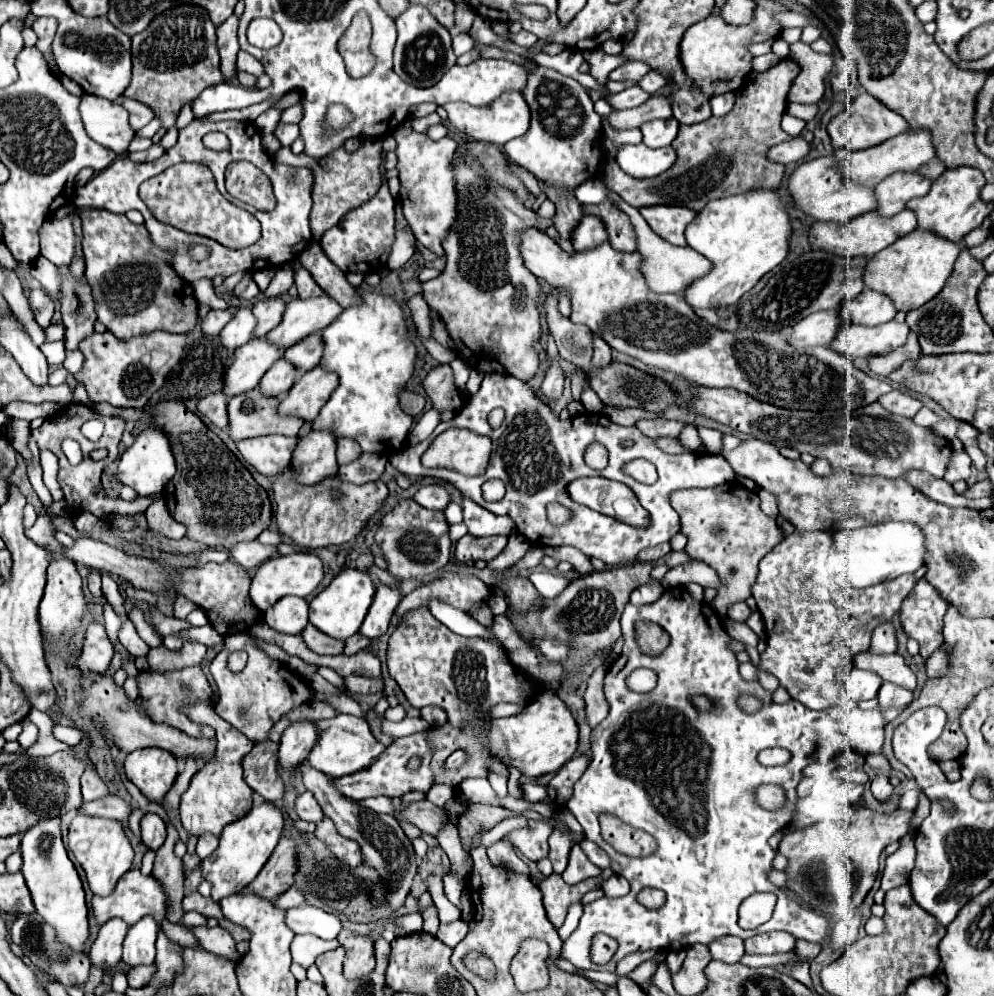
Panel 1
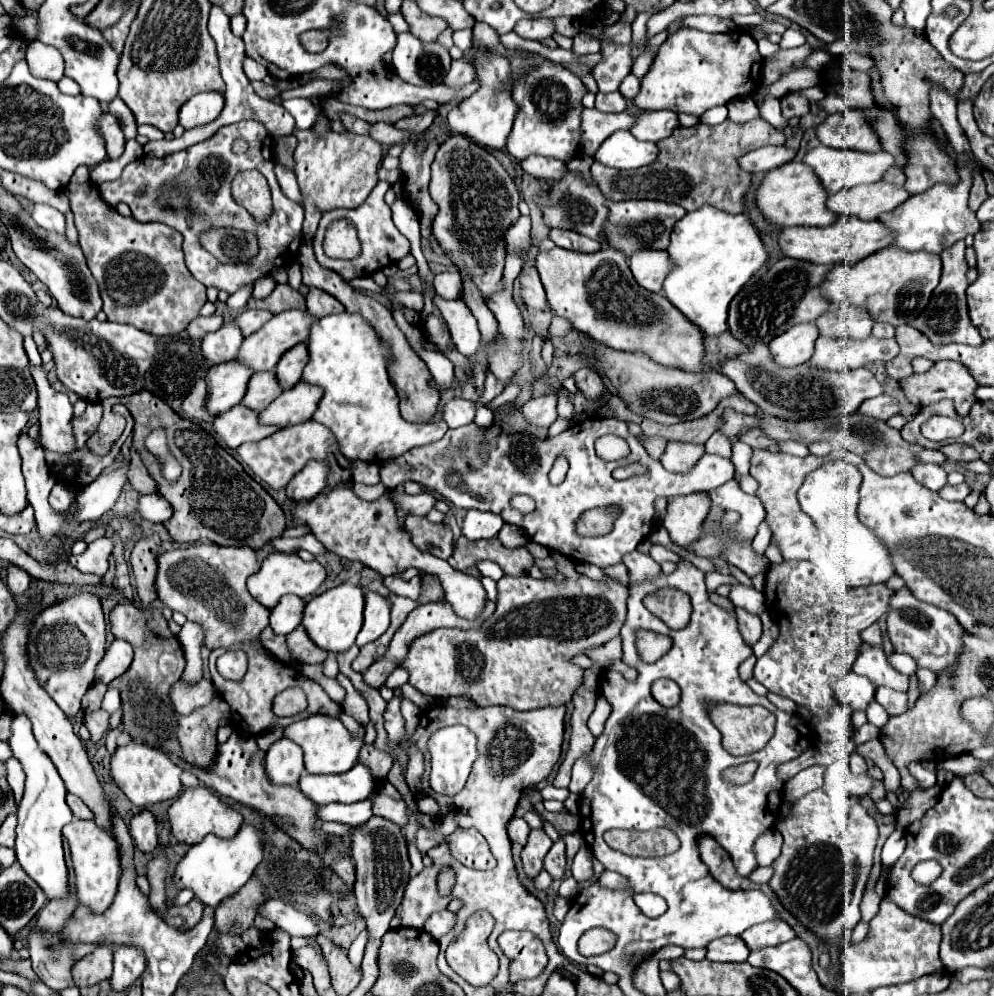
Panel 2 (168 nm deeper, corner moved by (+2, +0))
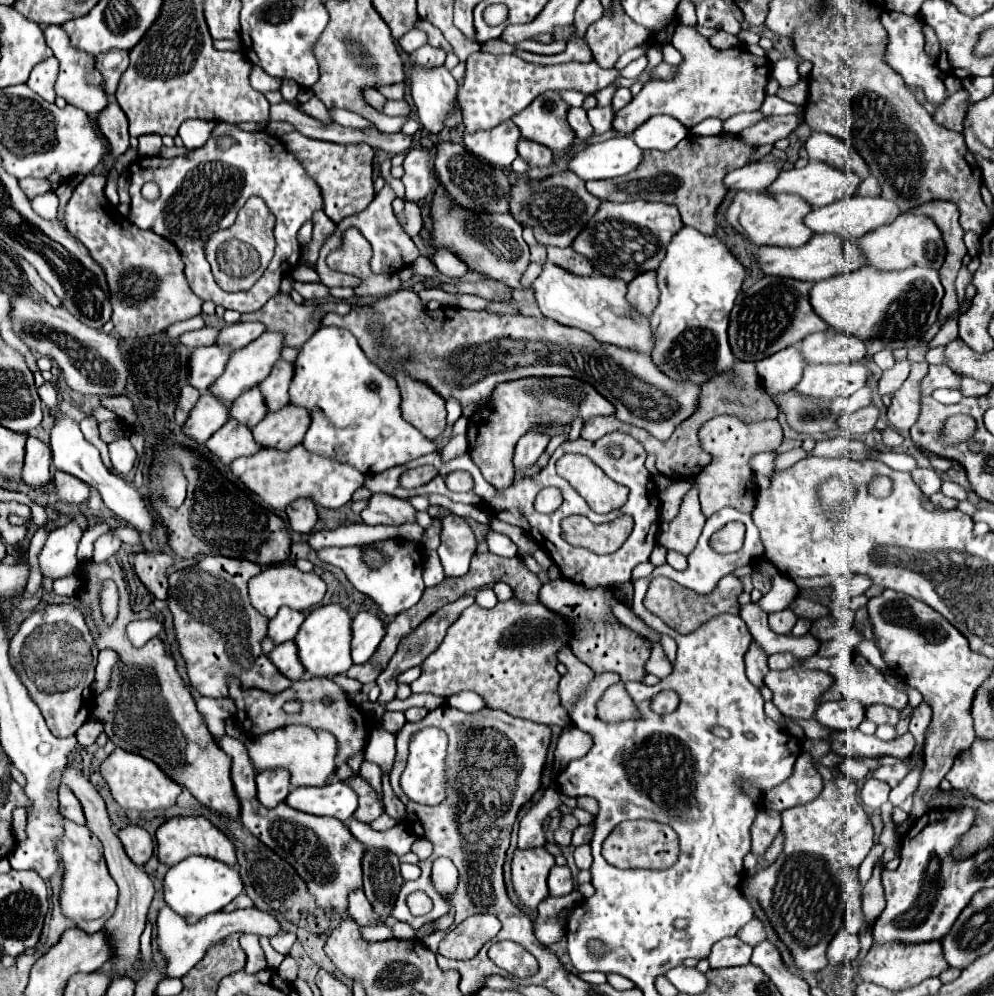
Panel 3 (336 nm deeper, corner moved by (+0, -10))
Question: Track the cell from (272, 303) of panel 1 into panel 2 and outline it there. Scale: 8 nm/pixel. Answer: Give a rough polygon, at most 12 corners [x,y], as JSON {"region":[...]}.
{"region":[[246,309],[234,323],[244,335],[258,331],[272,313]]}

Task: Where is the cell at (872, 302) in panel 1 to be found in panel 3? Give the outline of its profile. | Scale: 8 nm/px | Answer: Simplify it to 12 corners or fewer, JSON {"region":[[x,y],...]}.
{"region":[[834,327],[808,335],[808,363],[854,363],[864,339]]}

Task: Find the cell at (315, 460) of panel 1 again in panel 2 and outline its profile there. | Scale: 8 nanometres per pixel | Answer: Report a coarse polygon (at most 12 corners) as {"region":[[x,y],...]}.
{"region":[[310,461],[286,487],[290,501],[314,499],[326,487],[328,467]]}

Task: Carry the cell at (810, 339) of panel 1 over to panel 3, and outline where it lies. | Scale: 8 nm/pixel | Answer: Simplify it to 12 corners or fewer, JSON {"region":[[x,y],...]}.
{"region":[[790,345],[756,363],[768,395],[794,389],[806,359]]}

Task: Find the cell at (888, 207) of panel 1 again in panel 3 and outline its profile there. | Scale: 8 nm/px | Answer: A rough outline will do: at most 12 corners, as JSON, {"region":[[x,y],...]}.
{"region":[[854,195],[812,209],[814,233],[858,239],[890,225],[900,207]]}

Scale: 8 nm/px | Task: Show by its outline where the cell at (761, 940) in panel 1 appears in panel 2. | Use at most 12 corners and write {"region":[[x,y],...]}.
{"region":[[784,921],[758,923],[742,933],[748,949],[794,939]]}

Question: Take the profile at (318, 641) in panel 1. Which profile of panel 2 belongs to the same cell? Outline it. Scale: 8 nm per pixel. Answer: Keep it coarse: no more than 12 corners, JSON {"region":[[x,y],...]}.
{"region":[[302,625],[286,637],[300,663],[322,663],[326,651],[310,641]]}

